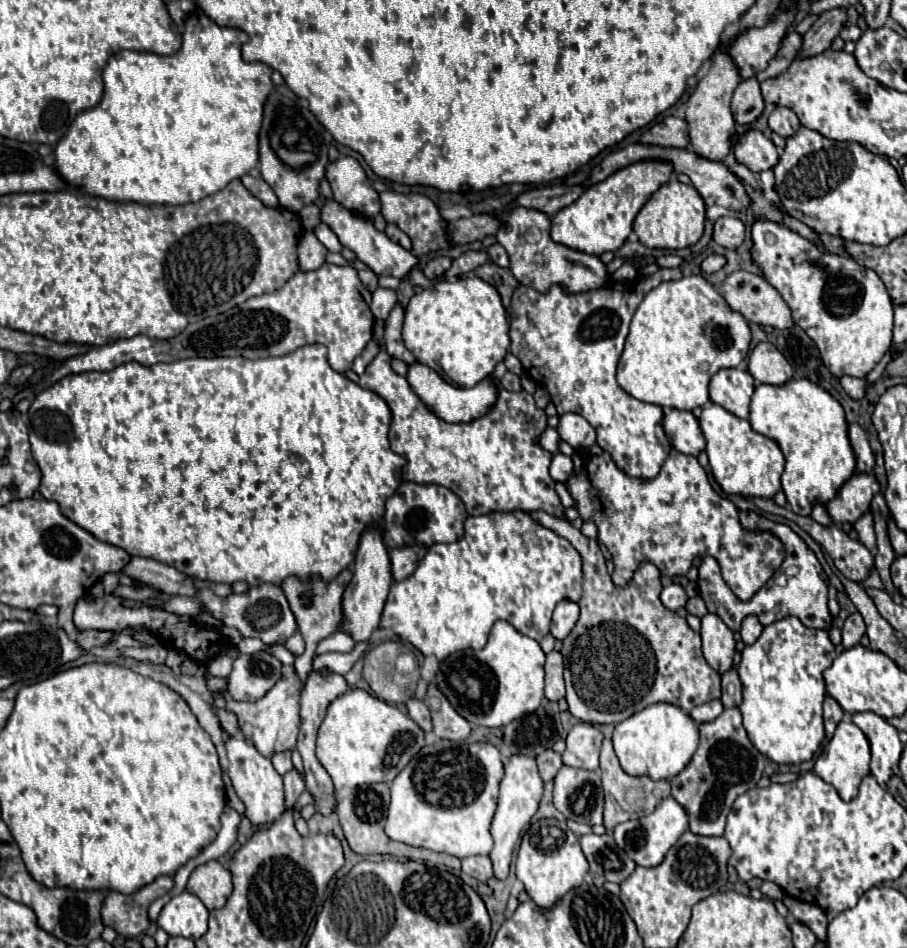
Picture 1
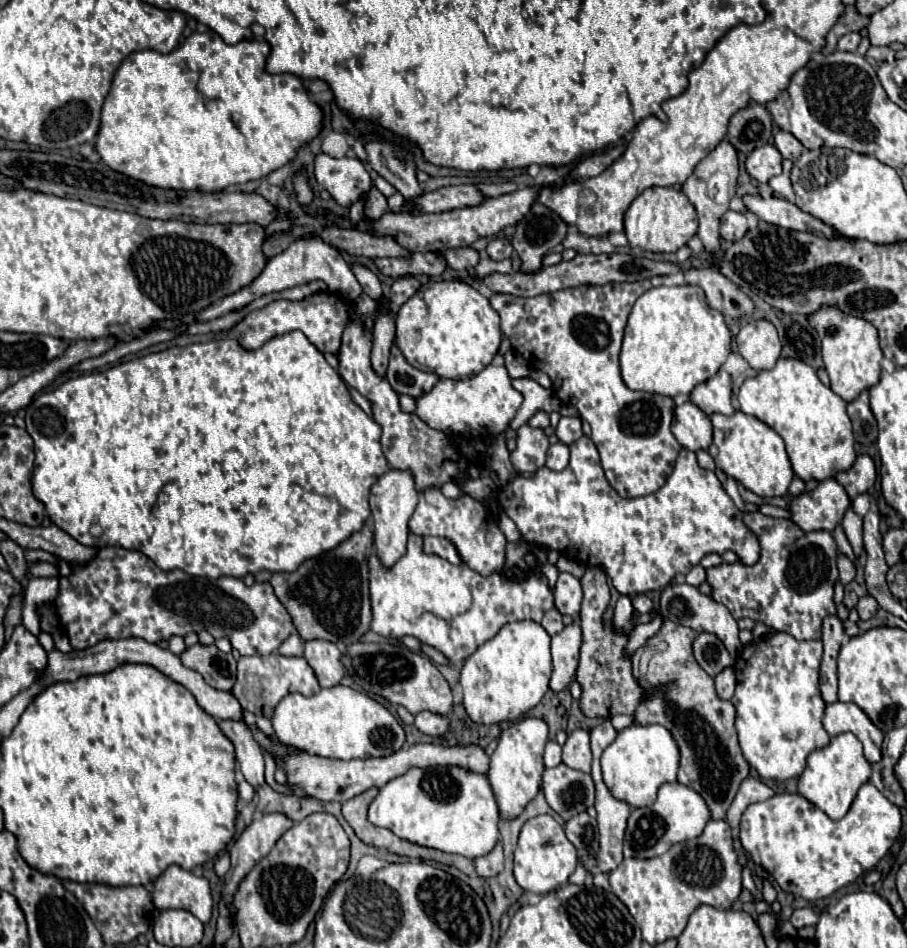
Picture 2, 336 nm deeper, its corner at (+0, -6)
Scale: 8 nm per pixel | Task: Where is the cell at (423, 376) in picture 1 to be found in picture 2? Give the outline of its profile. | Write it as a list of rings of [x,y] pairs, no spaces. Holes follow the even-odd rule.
[[[487,366],[473,378],[467,380],[439,380],[429,392],[417,398],[415,414],[445,434],[465,436],[465,438],[493,438],[501,434],[509,422],[515,418],[521,406],[521,394],[511,386],[511,378],[503,366]]]

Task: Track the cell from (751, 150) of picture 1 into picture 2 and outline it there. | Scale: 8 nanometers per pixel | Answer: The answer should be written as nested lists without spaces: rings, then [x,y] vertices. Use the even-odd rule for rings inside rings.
[[[765,144],[747,154],[745,168],[757,182],[767,182],[769,178],[781,174],[781,154],[775,146]]]

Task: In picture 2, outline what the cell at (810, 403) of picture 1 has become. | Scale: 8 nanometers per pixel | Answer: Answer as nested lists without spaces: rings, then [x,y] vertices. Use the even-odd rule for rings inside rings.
[[[779,358],[771,370],[761,370],[755,378],[747,378],[737,394],[737,402],[741,412],[765,422],[783,438],[793,472],[803,482],[835,478],[837,472],[853,466],[855,438],[845,412],[847,402],[823,386],[815,370],[801,364],[801,360]]]

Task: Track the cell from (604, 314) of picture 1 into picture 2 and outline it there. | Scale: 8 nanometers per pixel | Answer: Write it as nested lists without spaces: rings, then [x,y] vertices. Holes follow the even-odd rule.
[[[651,282],[643,284],[605,284],[605,286],[577,286],[567,290],[557,290],[551,294],[541,294],[535,298],[519,298],[511,294],[495,294],[491,298],[493,310],[501,316],[503,334],[509,336],[515,352],[521,352],[529,366],[547,372],[553,382],[553,392],[563,404],[577,408],[579,416],[591,426],[591,440],[599,450],[601,466],[611,488],[621,498],[639,498],[657,492],[669,478],[675,458],[681,450],[679,442],[671,434],[671,420],[675,402],[669,396],[639,394],[625,386],[619,372],[619,352],[625,332],[625,324],[635,300],[651,288]]]

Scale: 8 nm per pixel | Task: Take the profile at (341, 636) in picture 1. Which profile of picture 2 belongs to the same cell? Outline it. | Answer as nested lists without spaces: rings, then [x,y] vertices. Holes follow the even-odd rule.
[[[409,534],[407,552],[397,564],[389,570],[381,568],[381,562],[375,554],[369,558],[369,580],[371,580],[371,606],[373,606],[373,624],[371,630],[381,636],[401,638],[415,636],[421,644],[429,644],[437,648],[449,662],[461,662],[469,658],[481,644],[491,640],[505,624],[517,620],[533,620],[541,622],[543,614],[553,608],[553,592],[545,576],[529,570],[523,578],[505,578],[501,572],[493,572],[491,576],[481,576],[471,570],[467,564],[451,564],[445,558],[425,554],[421,550],[421,538]]]

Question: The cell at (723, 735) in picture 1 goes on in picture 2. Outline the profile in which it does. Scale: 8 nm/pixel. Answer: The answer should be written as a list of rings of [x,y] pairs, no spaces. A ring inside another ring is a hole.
[[[665,620],[663,628],[635,650],[633,658],[649,658],[641,660],[643,664],[635,670],[639,684],[649,688],[649,696],[635,712],[635,724],[661,724],[671,730],[671,734],[675,734],[681,750],[677,780],[701,794],[711,812],[711,820],[725,820],[727,810],[741,782],[749,776],[751,766],[743,758],[737,742],[735,706],[717,696],[713,678],[691,656],[691,644],[695,636],[697,632],[691,628]],[[661,684],[667,684],[665,696],[657,696],[653,692],[653,688]]]

